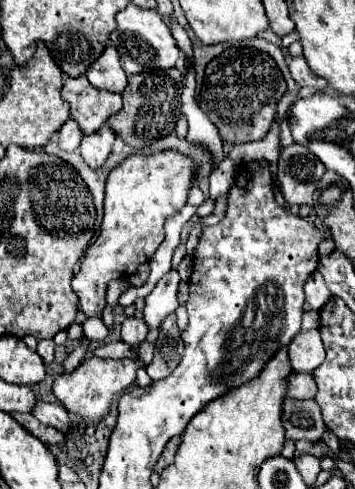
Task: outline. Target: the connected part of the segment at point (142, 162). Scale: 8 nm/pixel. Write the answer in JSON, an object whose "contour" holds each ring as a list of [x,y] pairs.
{"contour":[[[163,150],[163,152],[155,152],[151,156],[133,154],[127,160],[123,160],[119,166],[115,166],[111,176],[107,178],[105,216],[101,222],[101,232],[99,232],[97,240],[87,248],[87,252],[81,260],[79,272],[73,276],[73,290],[79,296],[79,310],[83,310],[89,318],[101,316],[101,312],[105,308],[107,284],[111,280],[129,278],[141,264],[145,264],[153,258],[157,246],[165,238],[165,230],[163,230],[165,220],[171,214],[179,212],[187,204],[189,190],[195,184],[195,172],[197,172],[197,164],[189,156],[181,154],[179,150]]]}

